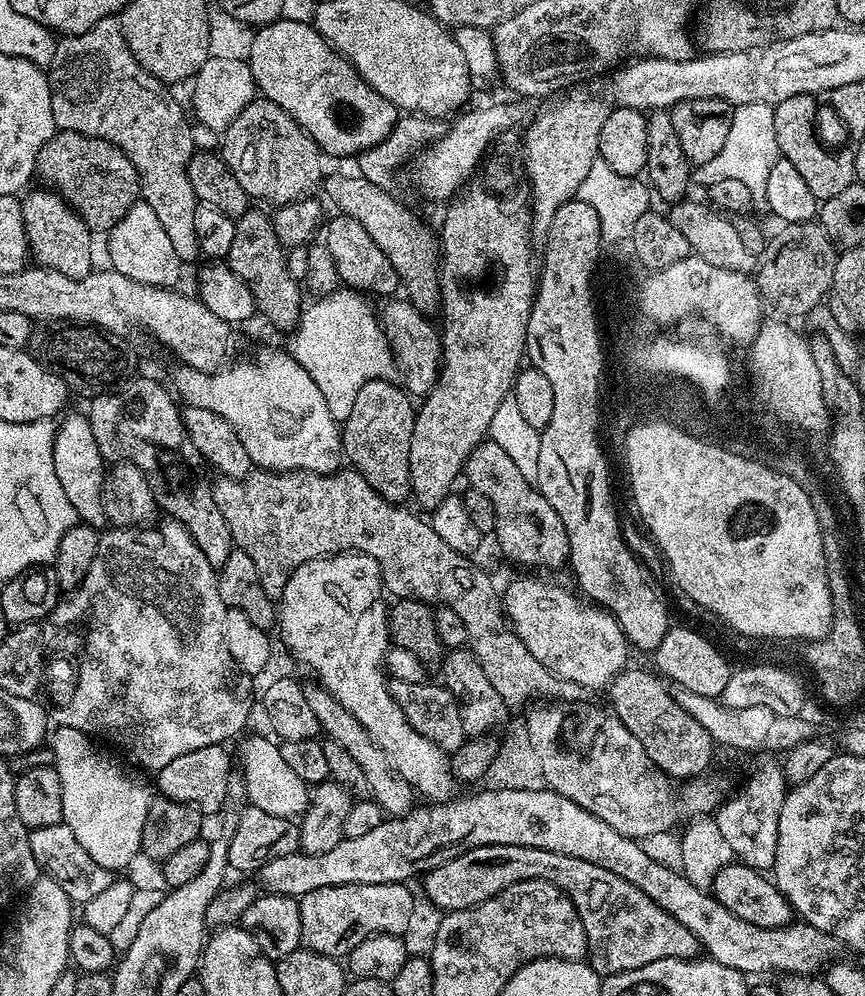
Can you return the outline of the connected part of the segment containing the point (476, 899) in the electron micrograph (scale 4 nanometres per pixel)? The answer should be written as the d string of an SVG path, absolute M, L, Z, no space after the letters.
M491 844L490 846L478 846L477 848L470 848L470 849L461 851L459 854L456 854L456 855L460 855L460 854L461 856L456 856L453 858L453 860L445 859L443 862L440 862L440 863L445 862L445 864L440 864L437 866L437 868L430 869L429 872L426 873L424 876L424 892L426 895L428 895L429 902L432 903L433 906L436 908L442 908L441 910L443 910L445 913L456 911L462 908L474 908L477 905L486 902L489 898L491 898L491 896L502 891L506 887L506 885L515 884L518 879L518 876L519 876L519 879L522 879L522 880L531 880L533 878L560 878L556 876L572 876L569 878L568 884L566 883L566 888L567 888L567 891L571 895L572 903L575 904L577 909L580 909L580 910L584 910L584 907L587 906L588 892L592 892L592 900L593 900L592 909L590 909L588 913L585 911L583 913L582 919L584 922L584 933L586 934L586 938L588 939L588 947L586 949L586 952L589 957L592 955L592 957L590 957L590 963L591 963L593 970L596 972L597 977L603 978L605 976L614 976L618 972L629 972L630 970L636 970L638 968L641 968L642 966L646 966L650 962L658 962L659 960L665 960L666 958L678 958L679 960L694 960L694 959L697 959L697 957L701 955L702 949L700 947L700 943L698 942L698 938L694 938L694 934L690 934L690 930L686 930L686 926L682 926L682 922L678 922L678 918L674 918L670 914L666 914L666 910L662 910L662 906L658 906L654 902L650 902L650 898L646 894L642 894L642 890L638 890L638 886L630 886L630 882L626 882L622 878L618 878L618 874L610 874L610 870L602 870L602 866L594 866L590 862L582 862L582 858L570 858L566 854L554 854L553 852L547 852L546 850L538 850L536 848L527 848L526 846L494 846L493 844Z

